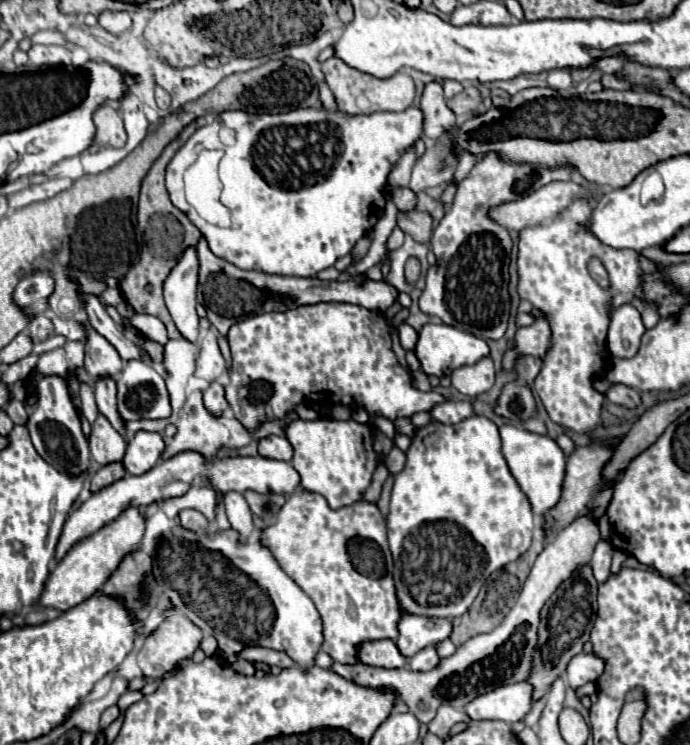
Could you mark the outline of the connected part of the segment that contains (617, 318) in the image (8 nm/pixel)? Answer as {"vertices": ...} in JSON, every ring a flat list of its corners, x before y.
{"vertices":[[633,304,619,306,611,316,607,334,607,348,615,358,633,358,639,350,645,326,641,314]]}

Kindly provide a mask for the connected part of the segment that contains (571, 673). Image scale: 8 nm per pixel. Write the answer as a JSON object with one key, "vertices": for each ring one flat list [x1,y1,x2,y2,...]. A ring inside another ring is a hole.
{"vertices":[[577,654,567,664,567,680,571,688,595,682,601,674,603,674,603,660,595,658,595,654]]}

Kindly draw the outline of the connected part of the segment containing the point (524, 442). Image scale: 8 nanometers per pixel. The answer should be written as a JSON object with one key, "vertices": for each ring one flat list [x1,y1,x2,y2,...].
{"vertices":[[513,424,501,426,499,434,501,434,501,452,507,460,507,466,513,474,513,478,517,480,519,488,529,498,533,512,537,516,543,516,547,510,551,510,551,506,555,506,555,502,559,502,559,496,561,496,561,484,563,484,563,476,565,476,565,456,561,452,561,448,557,446,555,440,533,434,525,428,513,426]]}

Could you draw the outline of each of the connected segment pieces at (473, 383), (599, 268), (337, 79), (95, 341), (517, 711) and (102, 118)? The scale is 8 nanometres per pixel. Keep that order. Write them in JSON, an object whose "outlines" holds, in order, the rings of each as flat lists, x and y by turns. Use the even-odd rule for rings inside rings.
{"outlines":[[[483,358,477,364,463,366,451,374,451,384,467,396,477,396,487,392,495,382,495,370,491,358]],[[597,258,589,260,589,272,593,272,593,278,599,282,599,286,609,286,607,270,605,270,605,266]],[[331,56,329,60,323,62,323,74,325,80,335,94,335,100,339,104,339,110,347,114,371,114,371,112,397,112,397,110,407,110,413,104,415,98,415,82,409,74,397,72,391,78,375,78,371,74,359,72,351,66,347,66,341,58]],[[87,326,87,346,85,346,85,370,93,378,117,378,123,368,123,360,119,358,119,352,103,338,101,334,95,334,91,326]],[[519,682,493,690,475,698,467,706,467,714,473,720,501,720,513,724,523,720,533,706,533,686,531,682]],[[103,104,95,114,93,114,93,122,95,122,95,128,97,128,97,134,95,134,95,142,99,146,113,146,113,148,121,148,127,140,127,134,125,134,125,128,123,128,123,120,121,120,121,114]]]}

